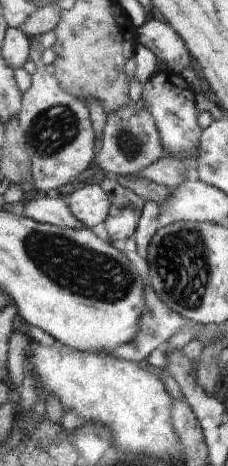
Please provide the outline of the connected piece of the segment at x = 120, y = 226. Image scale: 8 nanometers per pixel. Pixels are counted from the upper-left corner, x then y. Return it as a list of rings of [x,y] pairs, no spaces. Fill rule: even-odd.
[[[103,174],[102,179],[98,178],[99,186],[107,193],[111,202],[109,215],[104,221],[105,229],[111,241],[120,244],[135,233],[145,201],[130,189],[124,188],[114,176]]]

